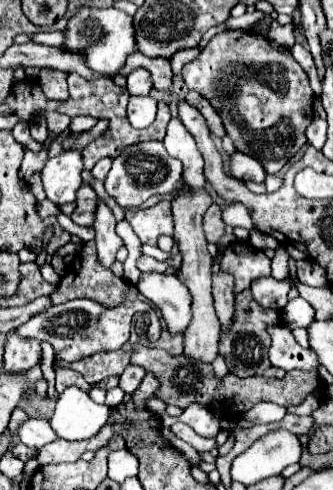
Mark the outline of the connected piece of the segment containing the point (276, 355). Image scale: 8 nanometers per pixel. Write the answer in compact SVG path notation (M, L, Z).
M270 325L268 335L272 337L272 347L270 347L270 361L272 365L292 371L292 369L302 369L310 371L316 365L316 353L312 349L304 349L296 343L294 335L290 329L284 325Z

